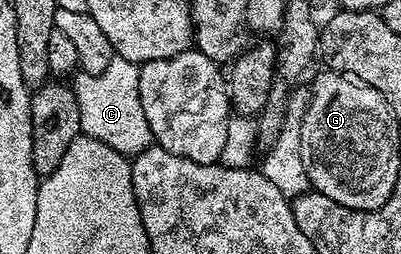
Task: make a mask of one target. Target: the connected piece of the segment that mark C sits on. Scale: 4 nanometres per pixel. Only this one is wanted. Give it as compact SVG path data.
M116 55L101 76L90 76L78 71L71 82L72 90L78 98L78 110L81 112L81 132L128 156L147 150L154 141L153 132L141 107L139 69L136 63Z

